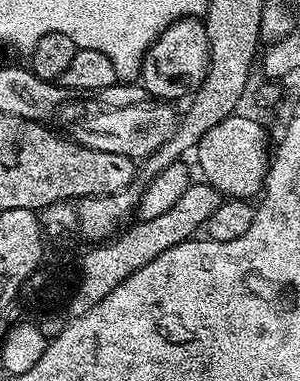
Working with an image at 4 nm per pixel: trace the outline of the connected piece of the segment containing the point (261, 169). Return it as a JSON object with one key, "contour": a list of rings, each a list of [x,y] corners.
{"contour":[[[233,115],[210,127],[197,143],[194,158],[200,164],[200,173],[205,182],[213,185],[224,199],[252,199],[263,190],[268,177],[270,145],[268,133],[252,117]]]}

